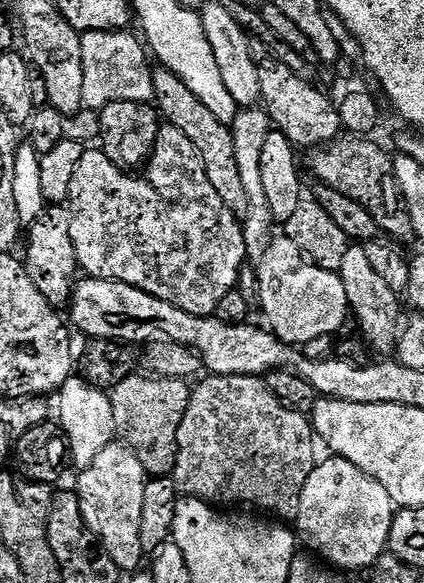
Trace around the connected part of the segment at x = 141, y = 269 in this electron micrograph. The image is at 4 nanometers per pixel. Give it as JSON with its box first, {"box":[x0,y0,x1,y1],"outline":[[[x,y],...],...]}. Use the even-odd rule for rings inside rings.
{"box":[67,124,247,318],"outline":[[[168,124],[162,125],[161,135],[157,137],[157,143],[153,149],[153,157],[149,159],[143,173],[145,173],[145,178],[133,178],[137,176],[115,165],[105,155],[104,150],[100,148],[86,149],[83,160],[79,160],[79,168],[75,168],[75,177],[71,179],[71,192],[67,203],[69,223],[71,224],[71,240],[75,248],[78,267],[88,277],[106,278],[112,282],[131,284],[159,300],[167,300],[171,304],[175,304],[175,308],[188,314],[203,316],[204,318],[213,316],[216,312],[216,306],[223,300],[223,296],[227,296],[232,290],[238,289],[239,279],[243,273],[241,265],[247,262],[245,241],[238,215],[232,214],[227,208],[227,204],[223,204],[223,200],[219,200],[219,192],[215,192],[211,180],[207,180],[207,172],[200,152],[195,148],[195,144],[191,144],[191,140],[187,140],[187,136],[183,136],[183,132],[179,132],[179,128]]]}

